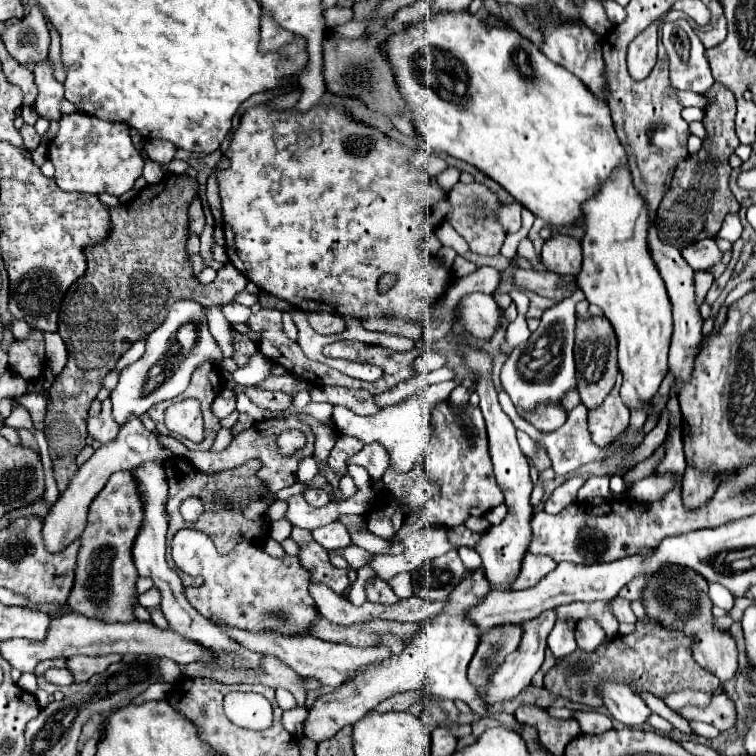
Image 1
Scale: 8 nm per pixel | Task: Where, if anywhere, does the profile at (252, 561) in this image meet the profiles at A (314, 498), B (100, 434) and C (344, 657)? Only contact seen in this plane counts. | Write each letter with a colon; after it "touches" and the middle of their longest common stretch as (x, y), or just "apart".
A: apart
B: apart
C: touches (256, 631)

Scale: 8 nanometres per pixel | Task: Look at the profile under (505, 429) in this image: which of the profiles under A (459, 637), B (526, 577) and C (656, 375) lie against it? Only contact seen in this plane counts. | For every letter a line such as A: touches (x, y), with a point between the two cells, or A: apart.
A: touches (486, 578)
B: touches (518, 570)
C: apart

